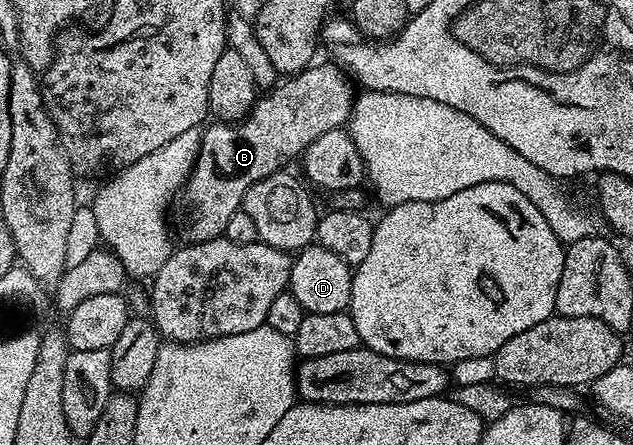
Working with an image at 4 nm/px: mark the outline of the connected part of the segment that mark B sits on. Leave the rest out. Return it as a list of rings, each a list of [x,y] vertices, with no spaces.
[[[319,64],[308,65],[302,73],[288,76],[278,87],[260,96],[242,121],[208,124],[202,130],[203,138],[199,154],[177,198],[177,208],[173,213],[173,229],[177,237],[179,232],[180,242],[191,245],[222,237],[233,211],[241,208],[245,191],[249,191],[253,183],[280,172],[286,166],[283,164],[286,163],[287,157],[298,158],[306,153],[312,143],[321,139],[321,135],[325,135],[325,131],[344,128],[350,122],[351,107],[355,104],[357,96],[352,82],[338,65]]]

